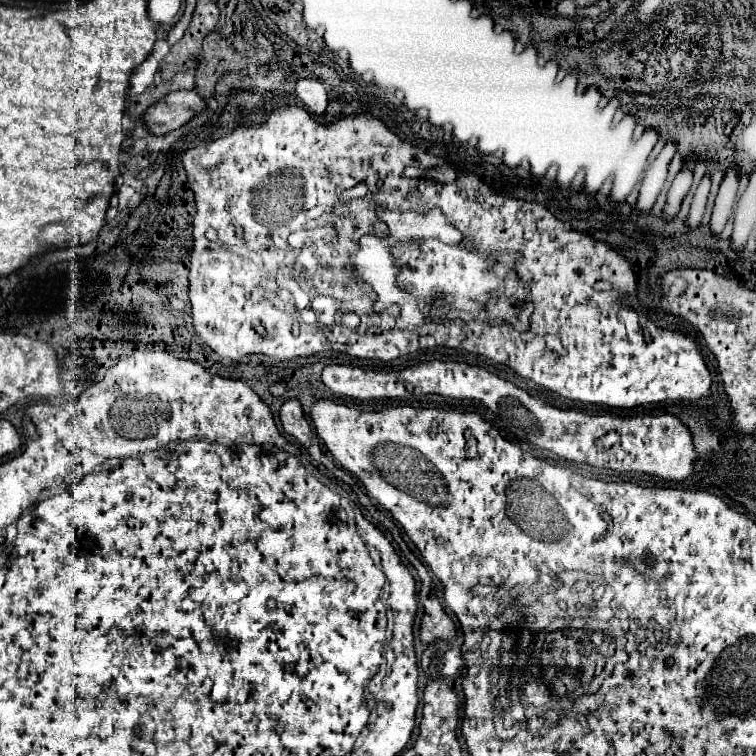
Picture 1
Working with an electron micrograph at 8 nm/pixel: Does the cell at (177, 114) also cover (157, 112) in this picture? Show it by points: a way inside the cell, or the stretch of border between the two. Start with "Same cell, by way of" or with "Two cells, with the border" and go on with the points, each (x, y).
Same cell, by way of (167, 115)

